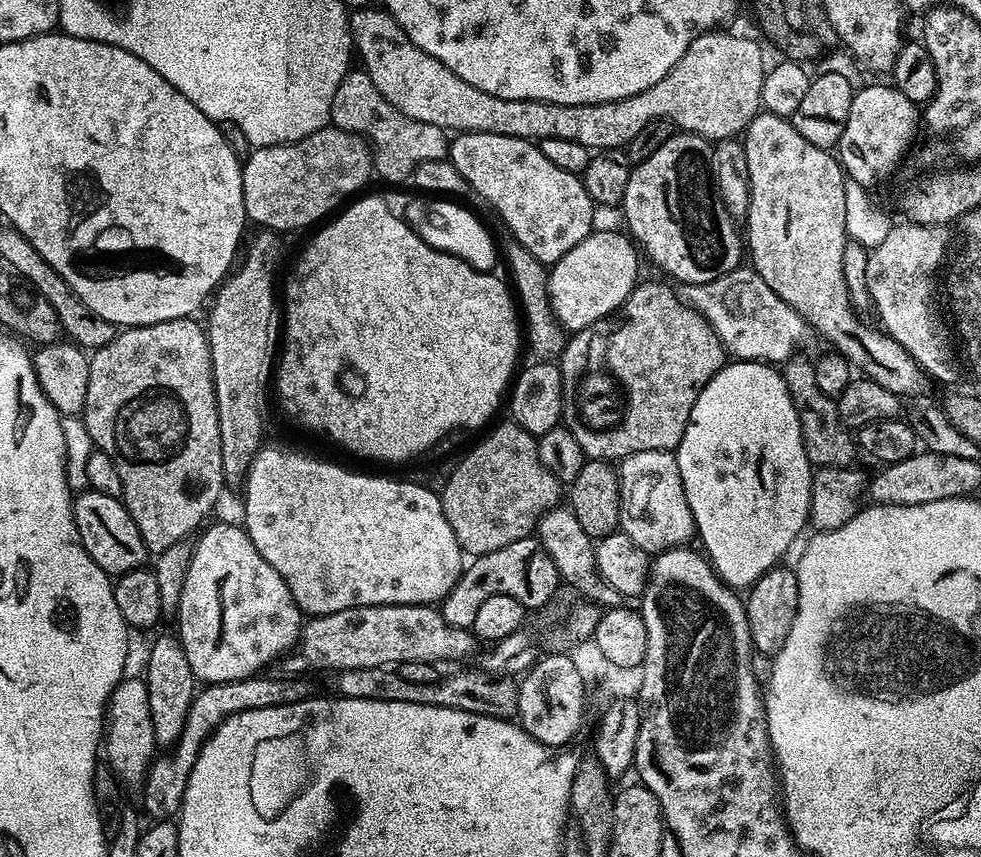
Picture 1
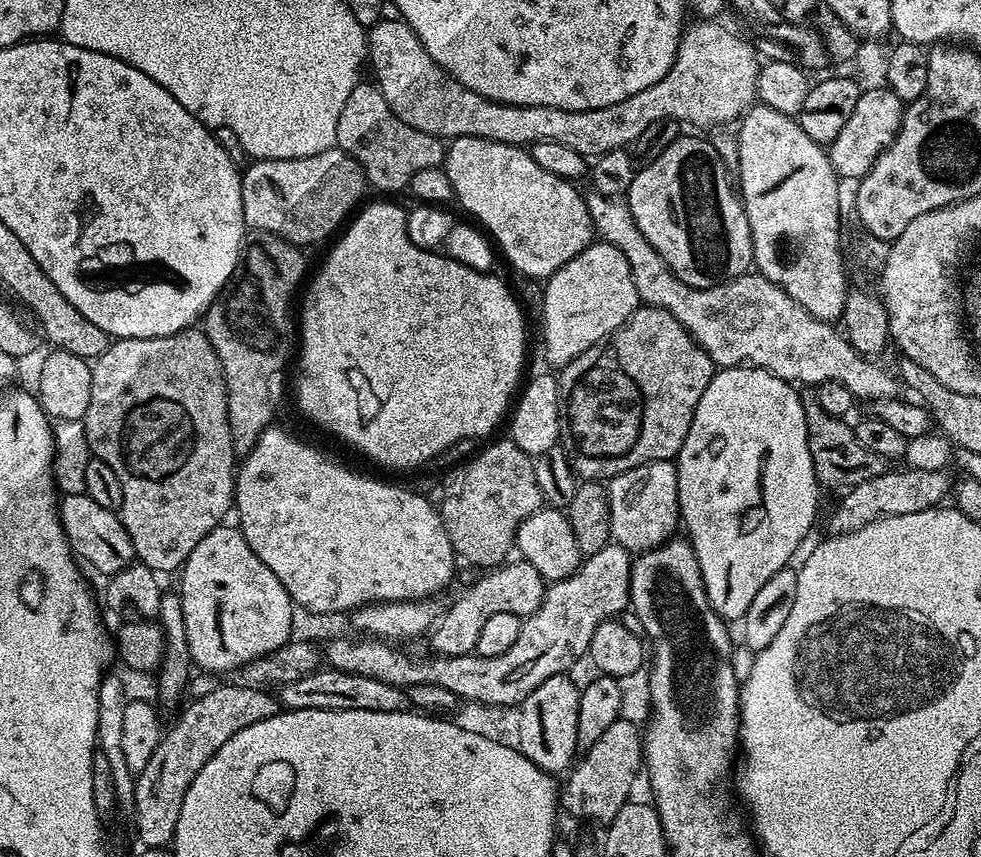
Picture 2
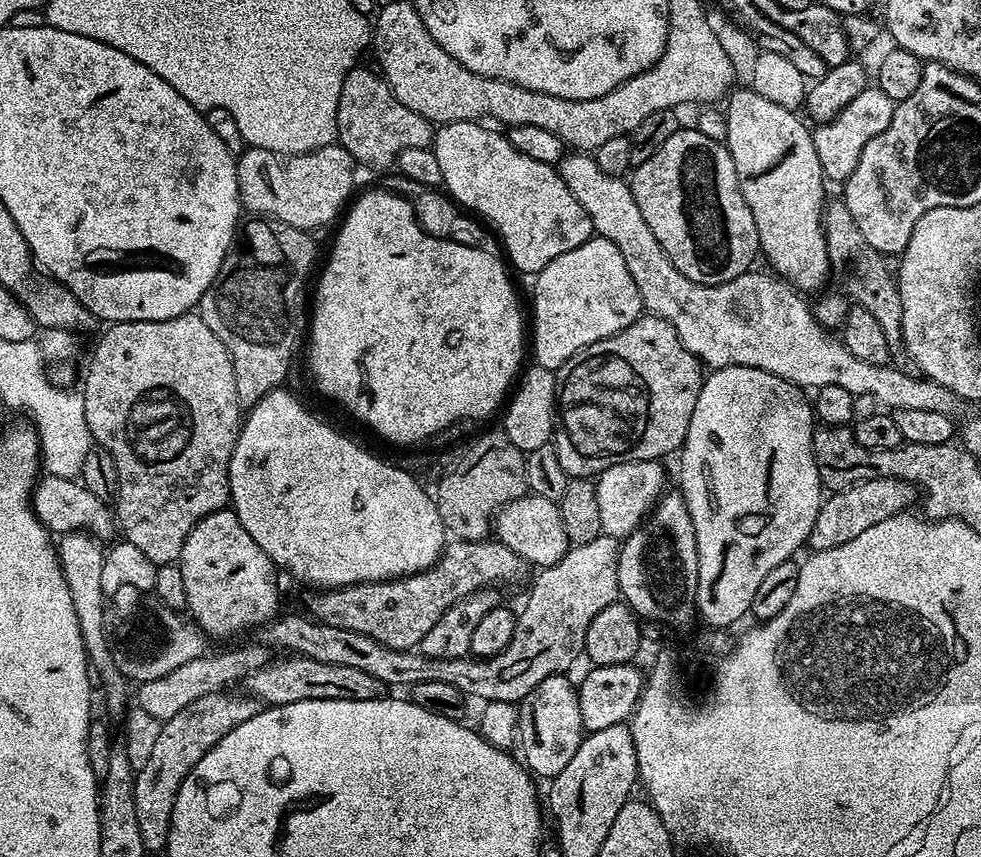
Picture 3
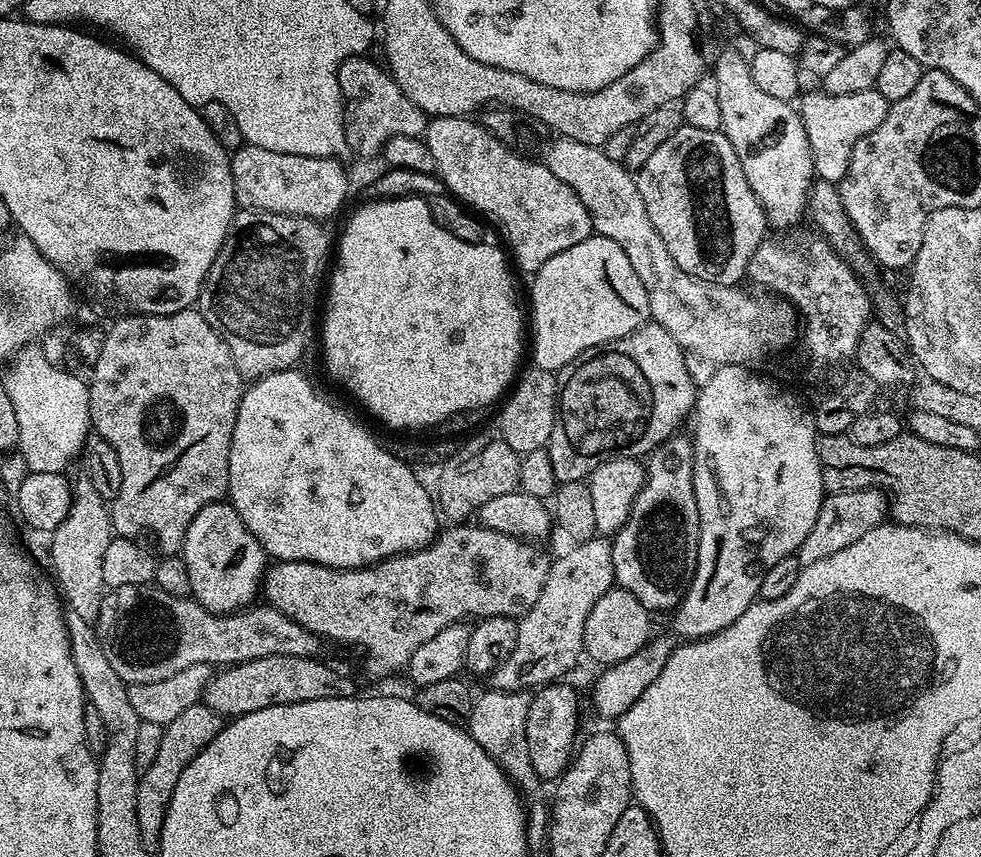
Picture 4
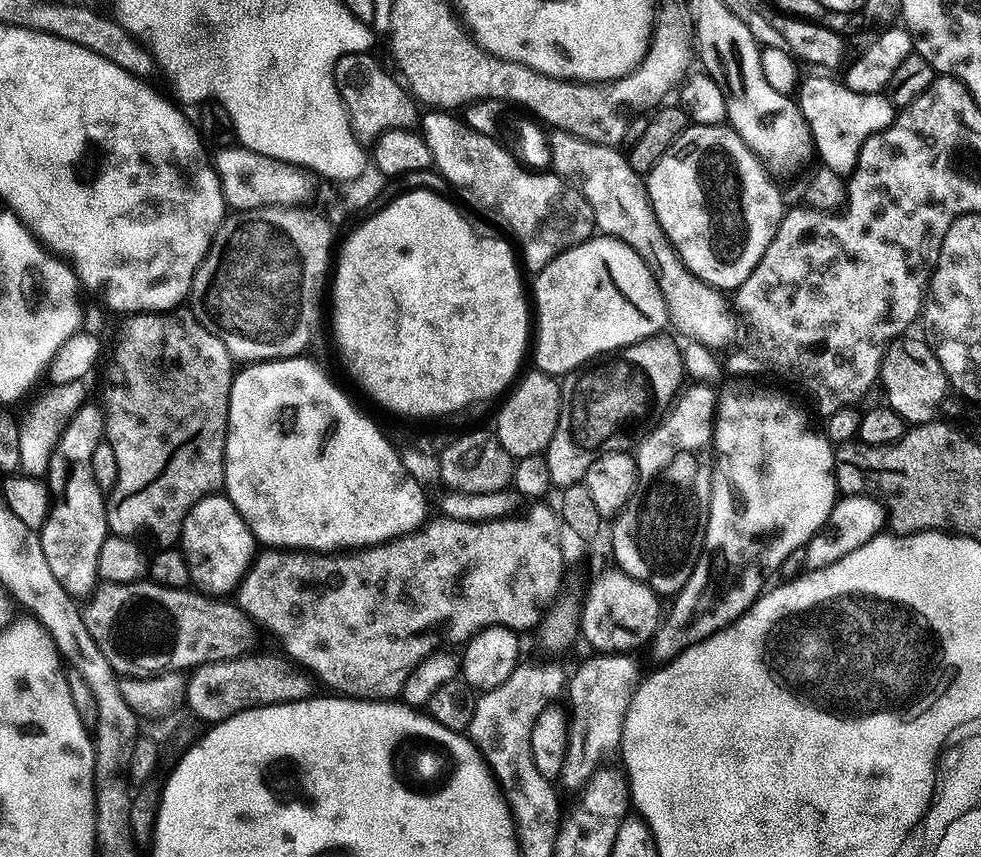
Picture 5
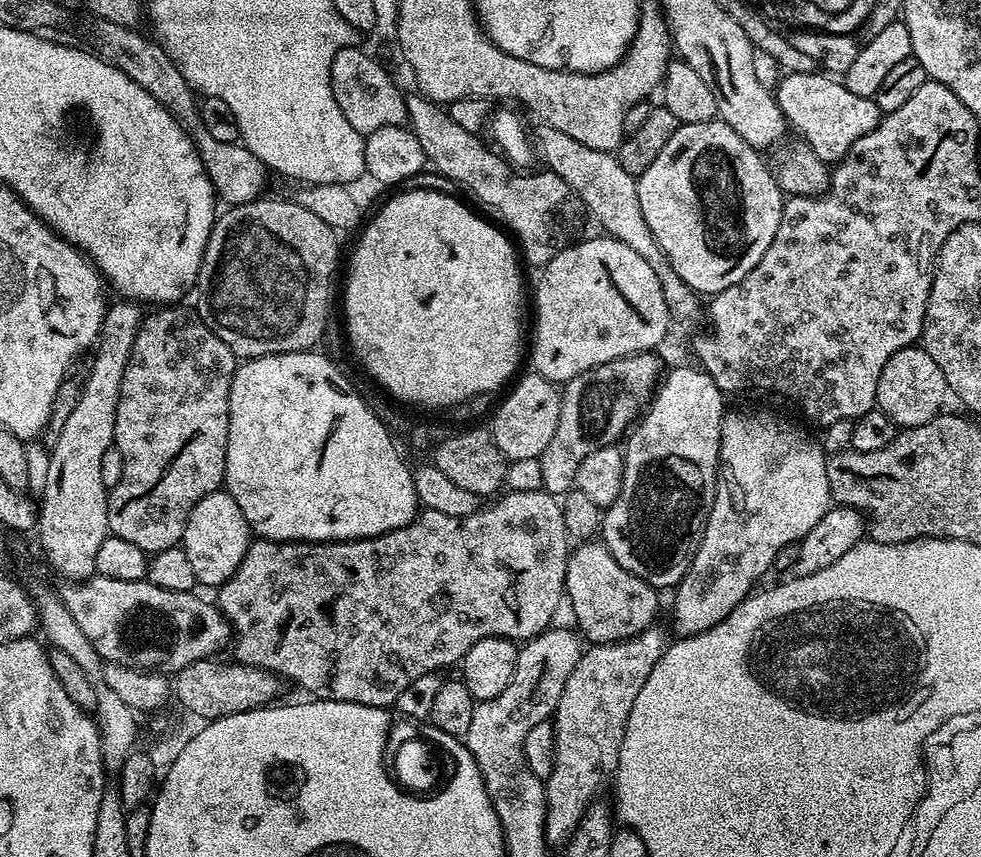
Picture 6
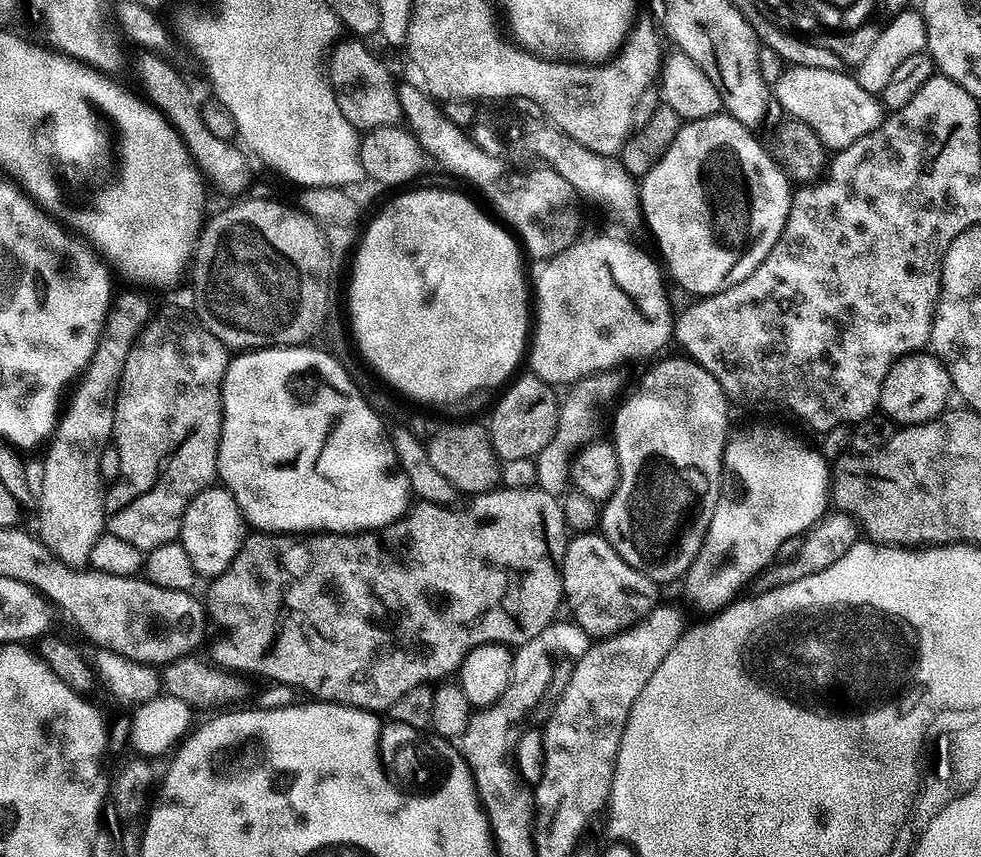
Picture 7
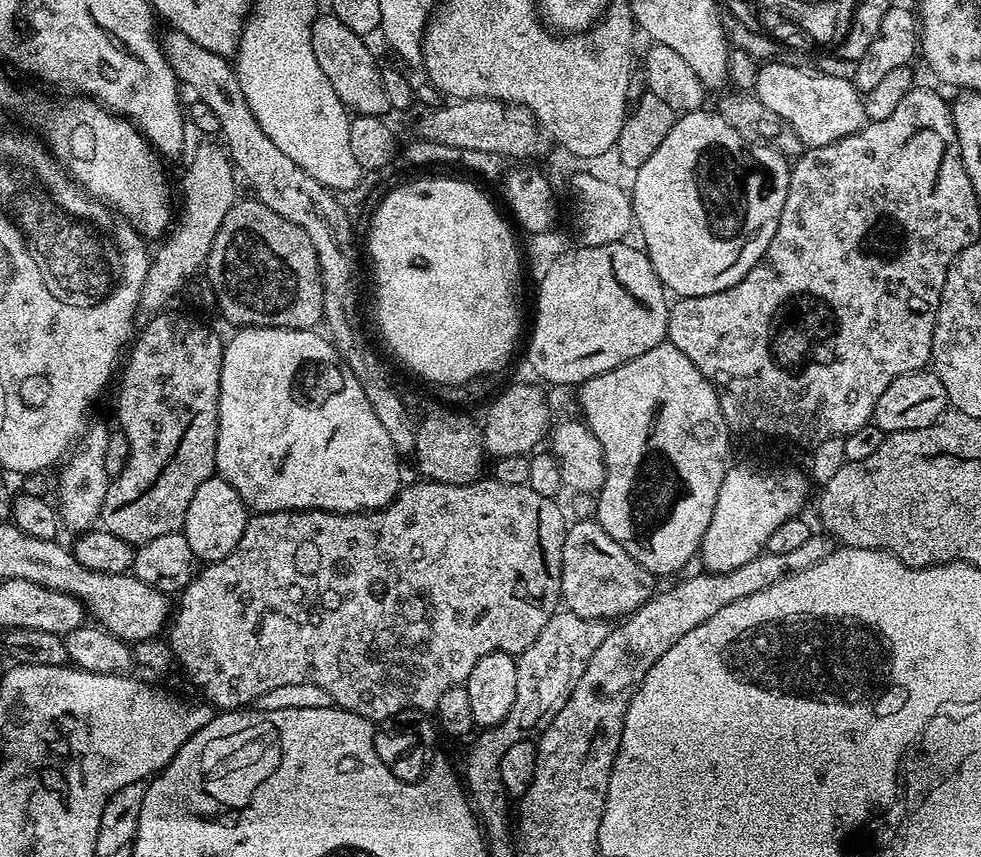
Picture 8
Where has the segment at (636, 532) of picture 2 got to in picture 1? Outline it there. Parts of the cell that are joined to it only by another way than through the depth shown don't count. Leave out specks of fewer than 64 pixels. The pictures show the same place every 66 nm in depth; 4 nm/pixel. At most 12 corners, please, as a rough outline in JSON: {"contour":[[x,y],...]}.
{"contour":[[675,451],[618,464],[618,528],[649,554],[696,536]]}

